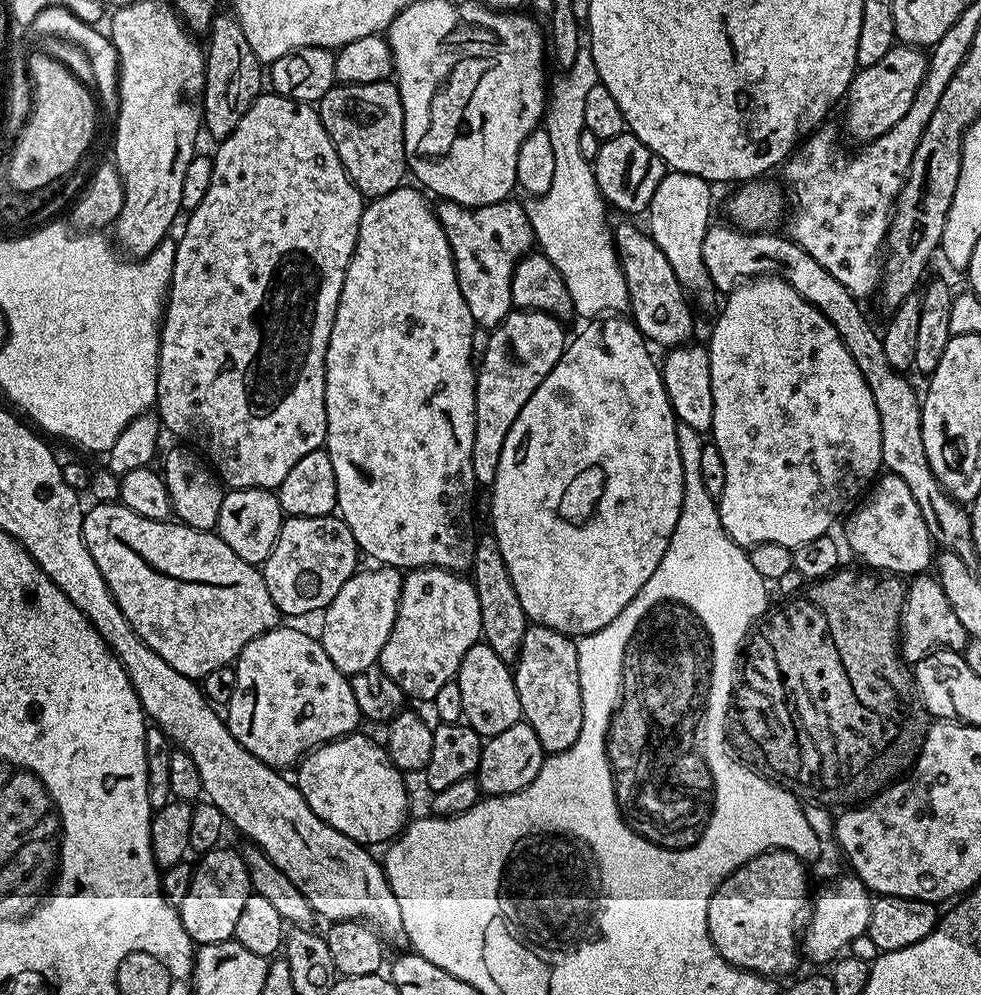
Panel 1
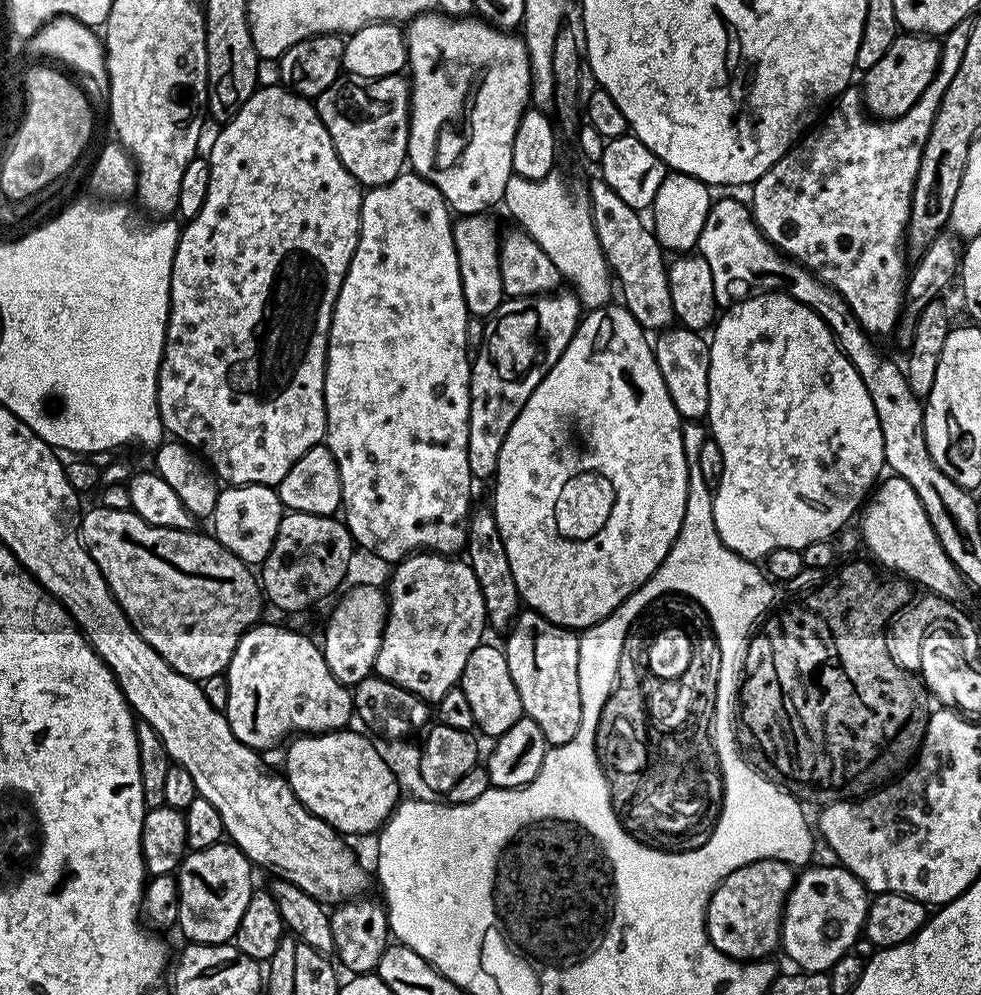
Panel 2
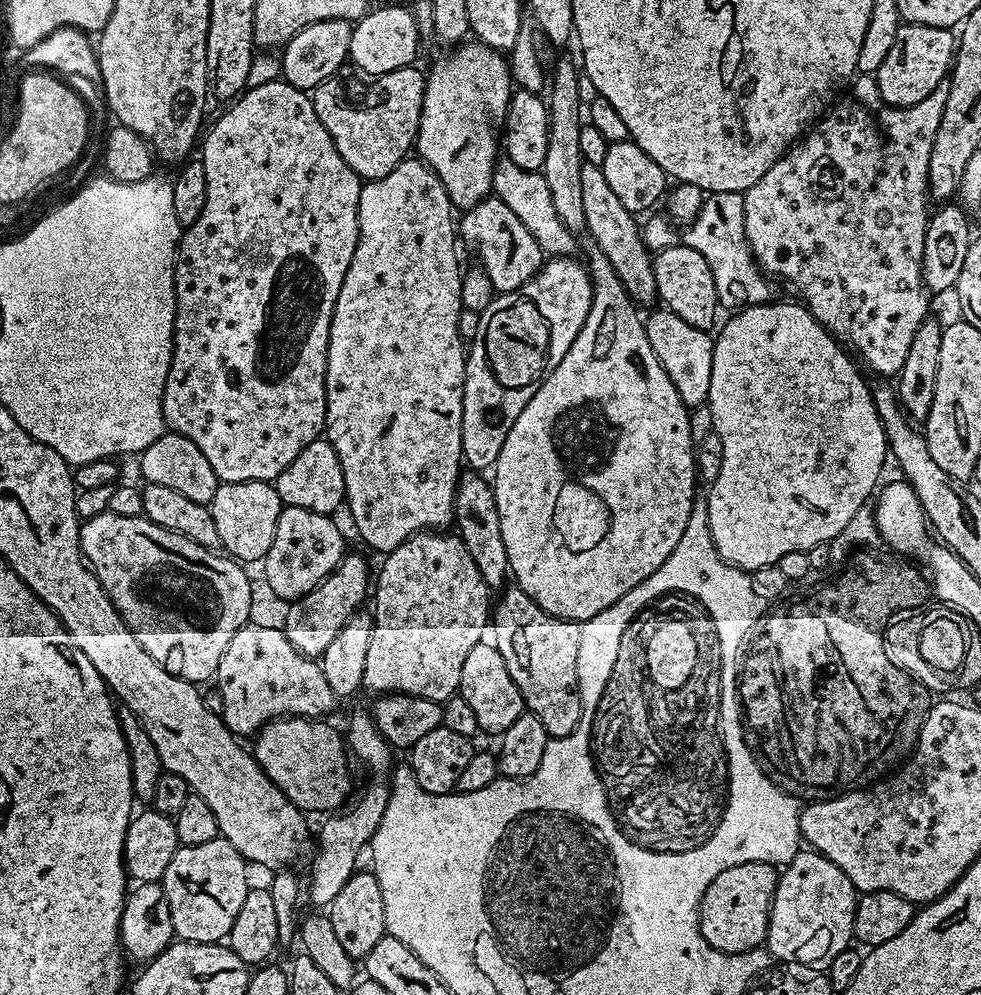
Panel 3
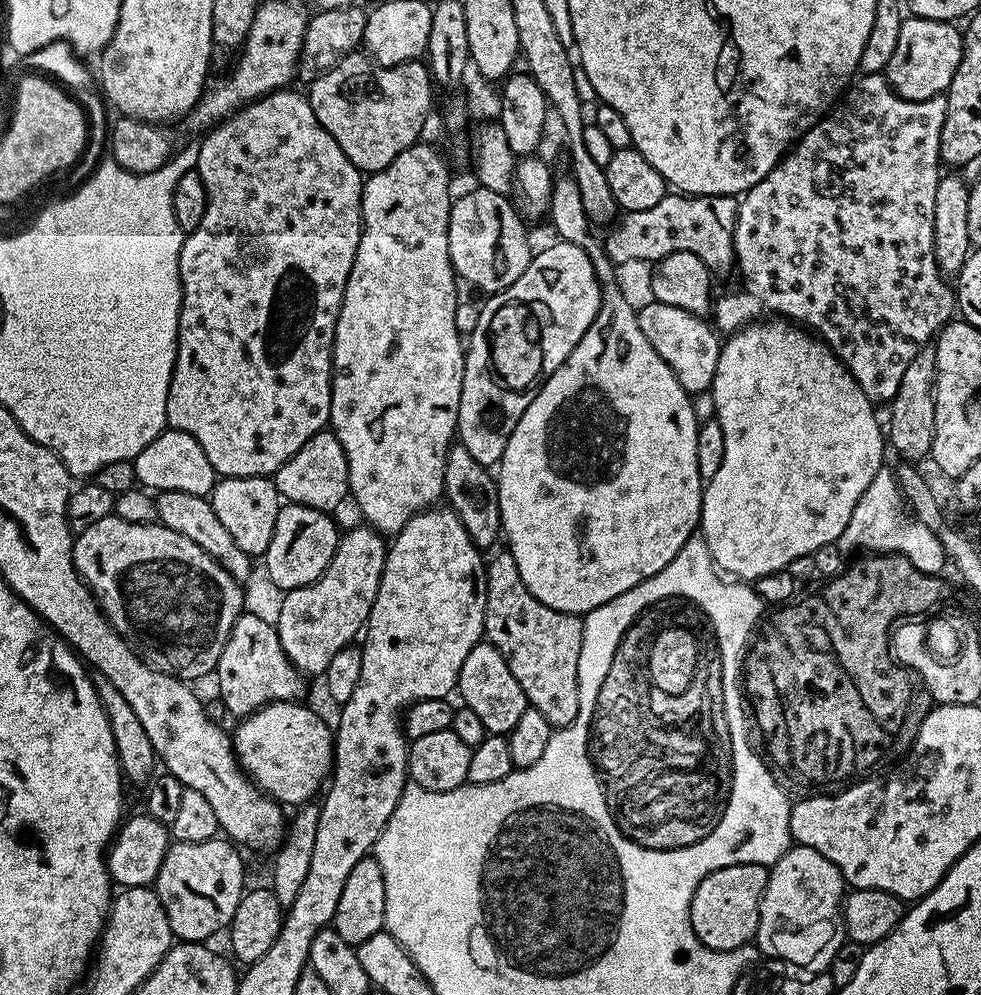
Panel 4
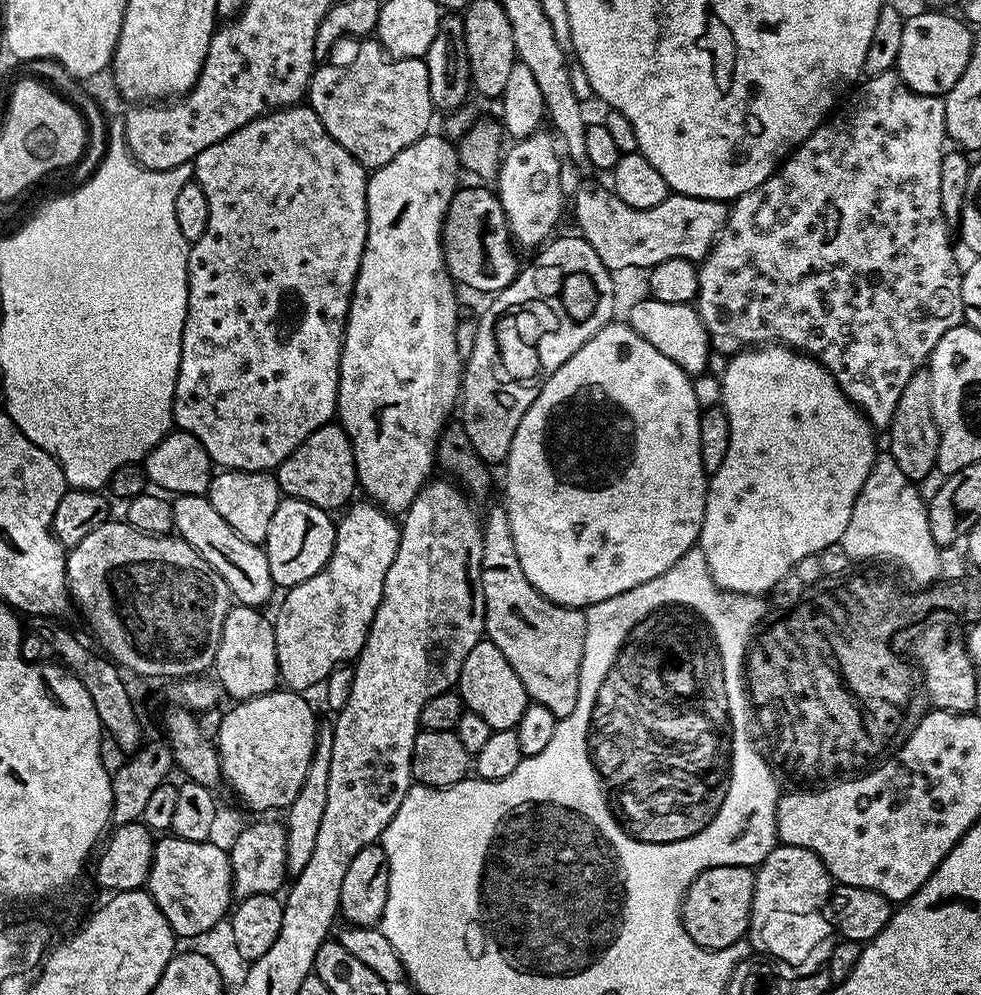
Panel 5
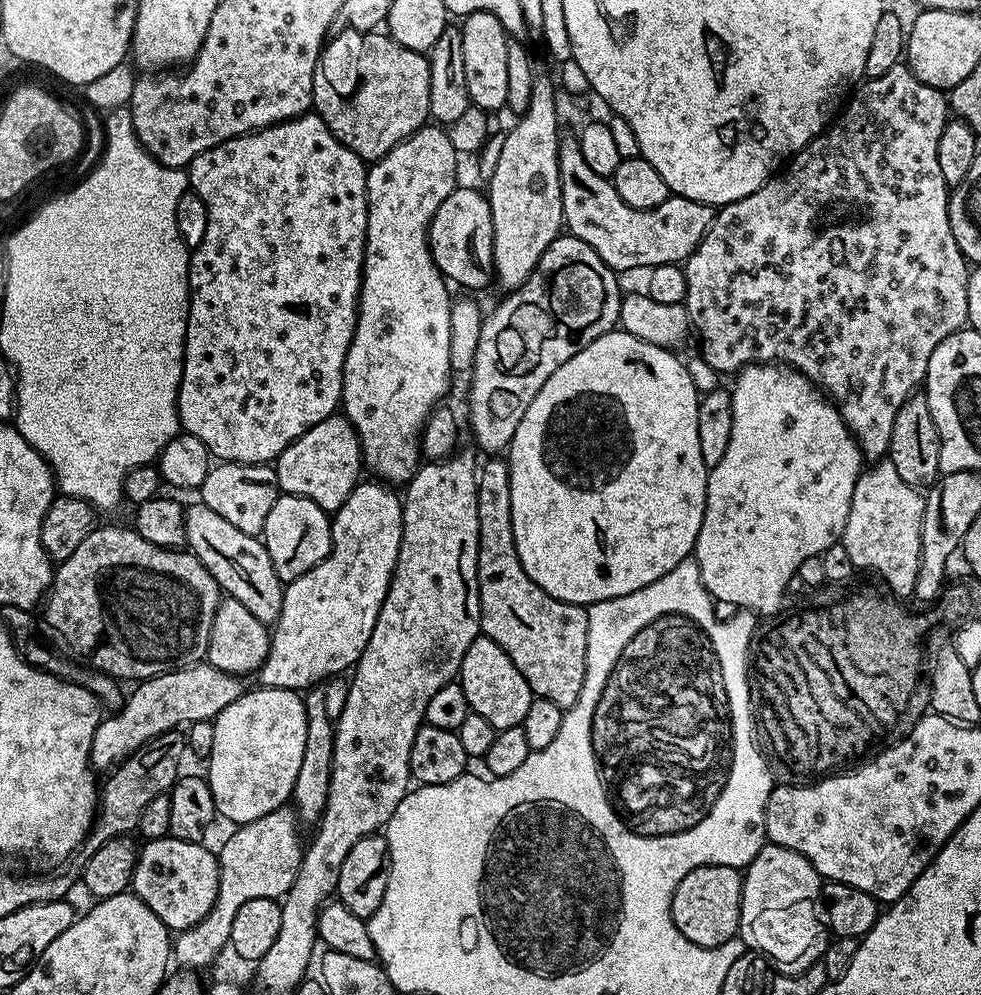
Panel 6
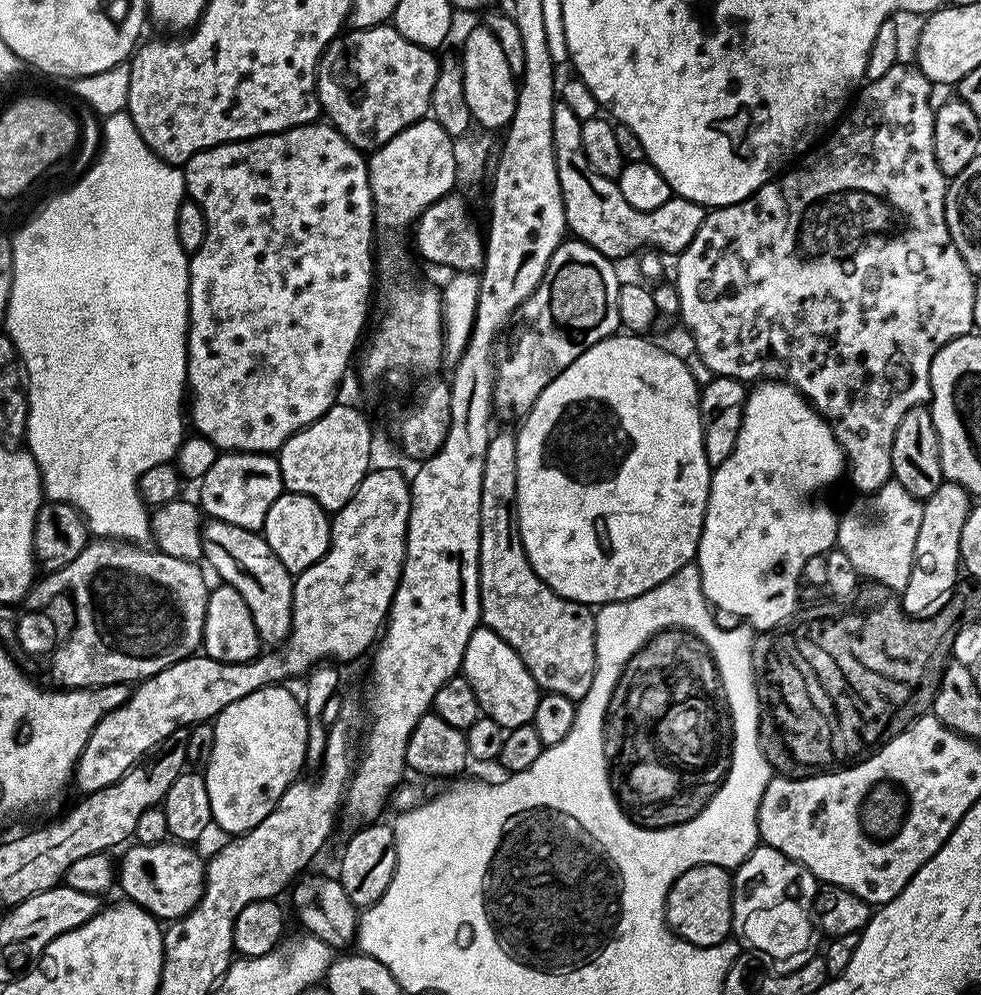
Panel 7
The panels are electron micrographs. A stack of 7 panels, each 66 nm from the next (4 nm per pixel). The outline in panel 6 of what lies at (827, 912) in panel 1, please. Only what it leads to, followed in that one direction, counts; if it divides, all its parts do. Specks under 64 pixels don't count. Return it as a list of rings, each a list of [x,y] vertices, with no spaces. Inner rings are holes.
[[[765,843],[760,852],[743,869],[744,885],[740,903],[739,939],[744,941],[745,949],[760,953],[781,972],[801,972],[823,957],[830,939],[827,928],[818,922],[814,914],[814,902],[820,892],[822,878],[814,870],[812,863],[802,854],[786,846]]]

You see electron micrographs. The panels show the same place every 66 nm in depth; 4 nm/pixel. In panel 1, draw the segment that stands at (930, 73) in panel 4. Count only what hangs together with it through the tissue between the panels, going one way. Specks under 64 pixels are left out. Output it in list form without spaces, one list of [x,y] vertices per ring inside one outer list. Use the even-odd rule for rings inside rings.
[[[897,43],[890,50],[886,50],[885,56],[874,66],[860,68],[852,77],[852,84],[848,88],[846,97],[848,109],[844,112],[844,124],[848,127],[849,134],[854,139],[860,140],[859,142],[876,140],[882,134],[886,134],[886,130],[890,130],[890,126],[894,126],[898,122],[898,118],[902,118],[902,114],[906,114],[906,110],[910,110],[910,102],[914,102],[914,94],[918,94],[918,86],[922,86],[922,78],[927,69],[928,56],[921,49],[902,43]]]

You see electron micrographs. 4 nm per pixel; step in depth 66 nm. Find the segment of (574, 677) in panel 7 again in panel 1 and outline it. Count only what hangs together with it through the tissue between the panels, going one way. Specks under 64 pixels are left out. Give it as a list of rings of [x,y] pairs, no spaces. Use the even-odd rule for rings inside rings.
[[[532,624],[526,630],[520,657],[514,665],[516,689],[520,699],[523,723],[529,724],[538,734],[545,753],[555,754],[570,750],[582,734],[582,690],[578,674],[576,640],[558,630],[541,624]]]

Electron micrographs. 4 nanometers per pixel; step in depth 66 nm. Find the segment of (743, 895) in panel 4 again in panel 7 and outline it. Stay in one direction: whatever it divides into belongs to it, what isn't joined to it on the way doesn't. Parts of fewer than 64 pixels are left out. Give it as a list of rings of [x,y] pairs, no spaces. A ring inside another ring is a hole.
[[[699,864],[672,883],[664,919],[676,935],[694,946],[714,946],[729,939],[732,930],[732,872],[723,864]]]

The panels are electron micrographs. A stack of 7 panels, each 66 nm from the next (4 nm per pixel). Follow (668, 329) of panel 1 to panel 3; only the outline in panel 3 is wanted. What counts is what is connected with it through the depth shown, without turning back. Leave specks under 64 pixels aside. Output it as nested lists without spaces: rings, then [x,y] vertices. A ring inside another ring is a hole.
[[[599,164],[582,166],[582,207],[586,213],[587,235],[610,258],[610,266],[624,283],[624,289],[637,305],[643,306],[657,299],[653,253],[644,244],[644,233],[637,217],[614,194],[614,189],[606,183],[606,174]],[[637,220],[637,224],[636,224]]]

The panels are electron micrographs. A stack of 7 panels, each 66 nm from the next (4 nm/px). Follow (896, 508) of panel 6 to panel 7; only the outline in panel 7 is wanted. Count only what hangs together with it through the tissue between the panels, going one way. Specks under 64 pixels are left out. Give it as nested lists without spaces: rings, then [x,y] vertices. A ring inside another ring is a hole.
[[[894,478],[865,500],[868,500],[865,504],[840,516],[836,547],[846,554],[846,558],[850,558],[854,570],[858,570],[865,581],[903,594],[914,566],[914,542],[918,542],[918,526],[922,526],[923,503]]]

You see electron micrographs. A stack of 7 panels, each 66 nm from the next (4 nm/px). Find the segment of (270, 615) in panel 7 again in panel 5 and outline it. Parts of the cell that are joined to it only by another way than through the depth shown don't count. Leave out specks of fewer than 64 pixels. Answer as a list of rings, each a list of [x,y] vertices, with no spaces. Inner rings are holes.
[[[173,495],[171,502],[172,526],[175,535],[194,550],[198,550],[198,554],[202,554],[202,558],[206,558],[206,562],[210,562],[210,566],[218,570],[218,574],[232,591],[233,597],[241,605],[264,606],[264,603],[271,598],[272,592],[274,593],[274,585],[270,578],[268,555],[264,553],[263,547],[254,542],[246,542],[242,534],[234,534],[230,522],[226,522],[226,518],[222,518],[222,514],[214,510],[207,495]]]

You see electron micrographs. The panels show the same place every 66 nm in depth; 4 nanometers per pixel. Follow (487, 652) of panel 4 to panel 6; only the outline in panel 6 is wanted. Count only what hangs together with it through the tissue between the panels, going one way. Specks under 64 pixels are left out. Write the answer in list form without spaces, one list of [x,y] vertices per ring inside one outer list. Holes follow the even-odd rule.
[[[483,634],[470,642],[470,650],[466,650],[466,658],[462,658],[458,683],[462,686],[462,694],[466,694],[469,709],[482,714],[482,718],[486,718],[497,732],[521,727],[534,698],[526,678],[522,678],[518,666],[510,662],[506,650]]]

